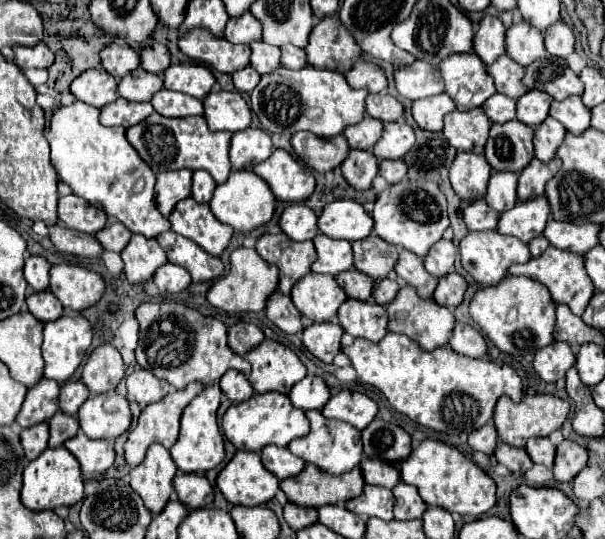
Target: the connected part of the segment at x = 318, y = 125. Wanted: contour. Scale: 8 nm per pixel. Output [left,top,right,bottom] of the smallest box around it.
[251,65,367,137]

